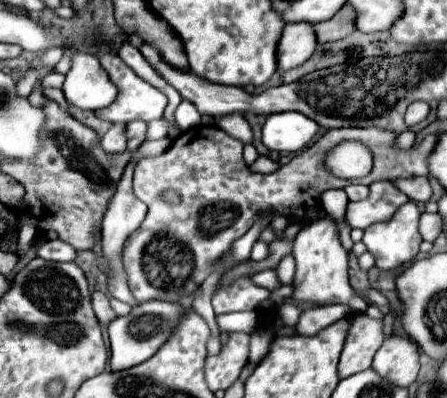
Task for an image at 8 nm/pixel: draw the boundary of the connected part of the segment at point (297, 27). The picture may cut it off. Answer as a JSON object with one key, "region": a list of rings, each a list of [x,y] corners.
{"region":[[[287,23],[277,45],[277,67],[295,69],[305,63],[317,47],[311,23]]]}

